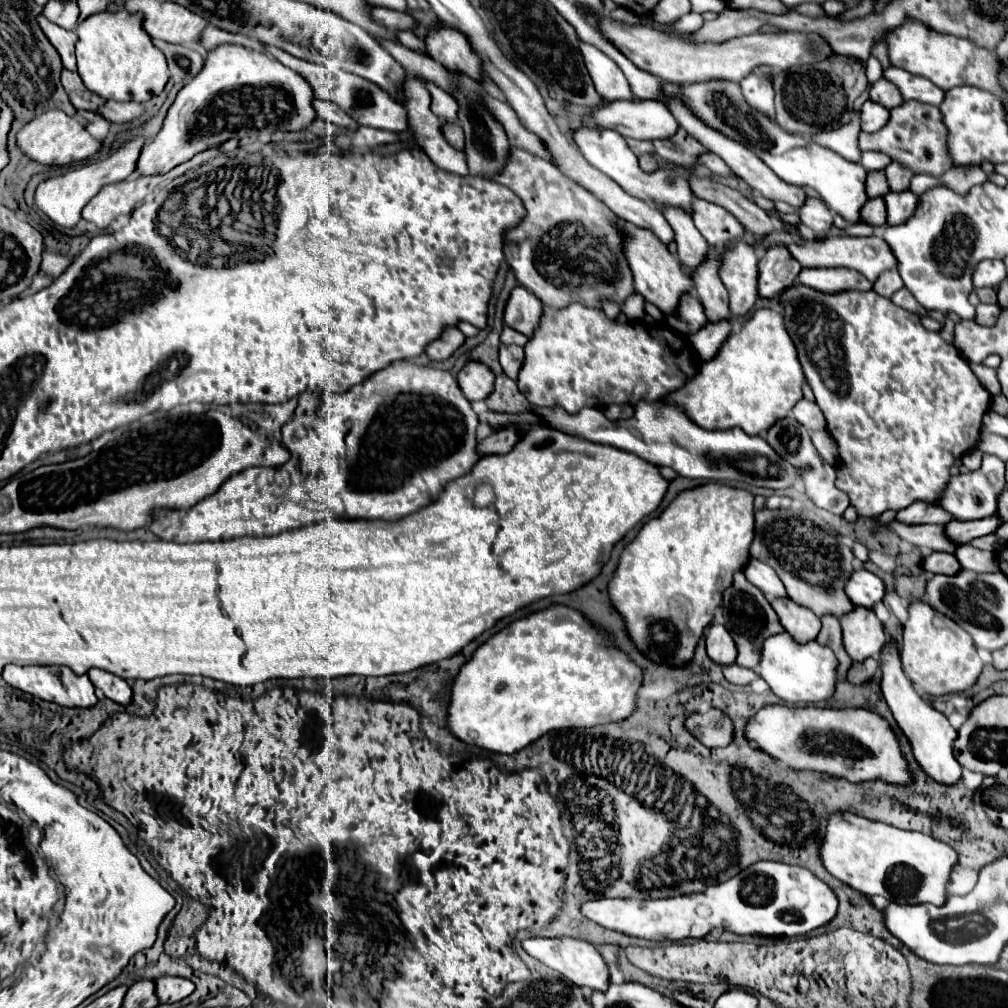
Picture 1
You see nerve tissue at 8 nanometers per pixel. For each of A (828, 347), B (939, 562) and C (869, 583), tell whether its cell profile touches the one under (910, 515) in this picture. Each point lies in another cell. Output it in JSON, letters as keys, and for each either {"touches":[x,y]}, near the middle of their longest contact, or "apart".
{"A":{"touches":[916,502]},"B":"apart","C":"apart"}

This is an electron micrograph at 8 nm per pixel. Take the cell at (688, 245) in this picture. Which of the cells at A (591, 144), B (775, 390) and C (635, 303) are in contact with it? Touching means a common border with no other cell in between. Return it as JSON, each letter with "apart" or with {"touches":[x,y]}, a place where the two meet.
{"A":{"touches":[679,208]},"B":"apart","C":"apart"}

